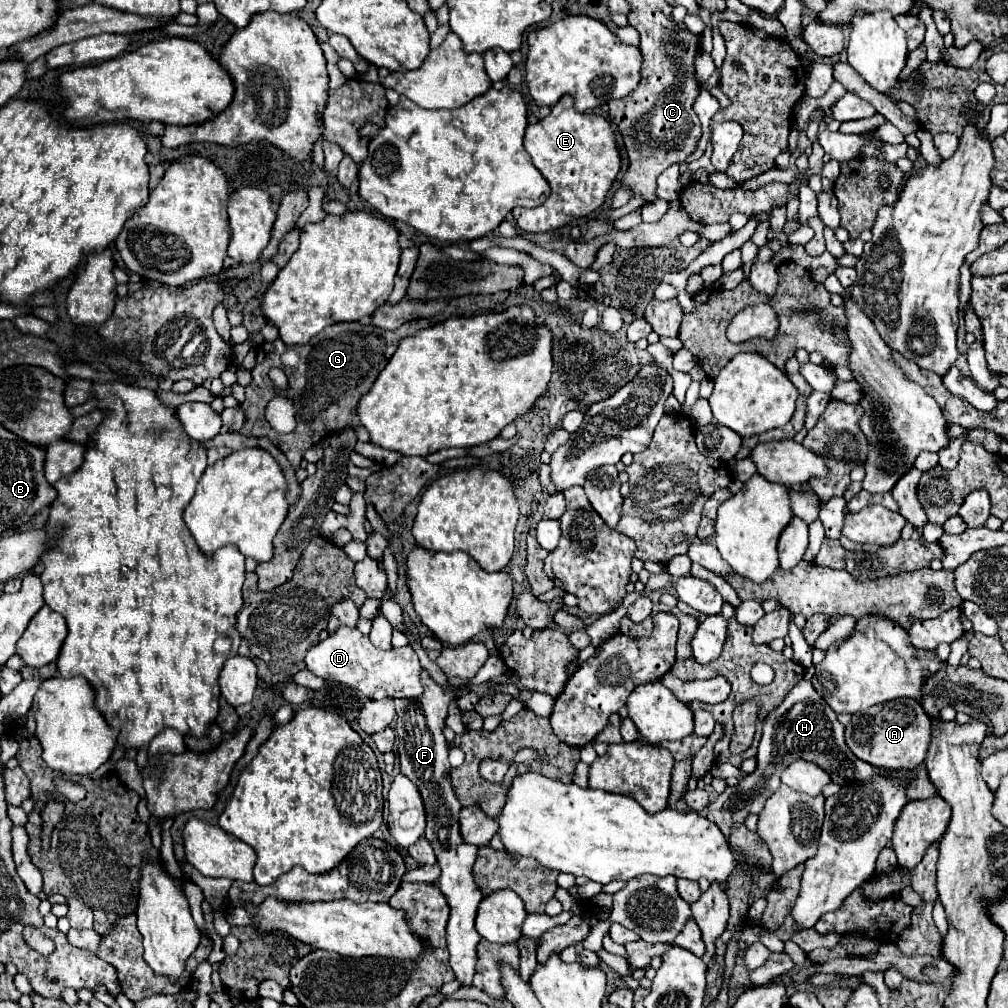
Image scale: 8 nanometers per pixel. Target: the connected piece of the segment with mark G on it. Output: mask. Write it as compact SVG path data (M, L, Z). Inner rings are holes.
M420 319L403 323L395 331L379 329L375 325L361 325L361 323L337 323L327 329L323 329L317 337L313 337L305 345L291 347L301 355L301 363L297 369L287 369L289 387L285 391L277 389L271 379L267 377L267 369L281 367L281 341L275 343L263 343L257 347L257 365L253 367L251 375L253 381L245 391L245 401L241 403L241 409L245 411L245 425L241 427L241 435L245 437L267 437L271 439L289 459L293 469L299 469L299 463L303 459L303 453L313 447L317 441L323 441L333 429L343 429L353 423L357 401L363 393L367 393L377 379L377 375L385 369L387 361L395 353L399 341L407 335L417 333L419 329L431 326L433 322L428 319ZM273 397L287 397L295 403L295 419L297 429L289 435L279 435L273 431L273 427L265 419L265 407Z

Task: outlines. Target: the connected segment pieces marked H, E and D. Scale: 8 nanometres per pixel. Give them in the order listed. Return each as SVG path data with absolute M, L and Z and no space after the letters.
M801 679L787 695L781 705L773 709L763 719L763 735L759 741L757 751L757 769L745 777L739 779L739 785L727 787L715 801L707 807L707 819L713 821L721 833L729 839L729 829L737 825L737 821L745 821L749 813L761 813L761 807L765 807L765 801L779 789L781 785L781 773L785 771L785 765L789 761L805 759L815 765L819 765L823 771L827 771L837 785L849 785L853 781L867 781L881 769L881 773L887 773L889 769L869 765L861 759L857 759L851 749L845 743L845 727L839 723L837 713L825 703L823 697L813 689L811 681Z
M563 95L545 119L527 125L525 149L531 155L533 165L551 185L551 197L543 205L533 209L513 209L517 227L531 233L563 227L569 221L585 217L601 207L621 167L615 135L609 121L595 113L577 113L569 95Z
M339 627L333 635L329 635L325 641L317 643L307 651L305 663L313 675L361 689L369 699L397 699L397 697L417 699L423 693L423 685L419 681L421 665L417 653L409 645L391 651L381 651L373 647L369 637L363 635L359 629Z

